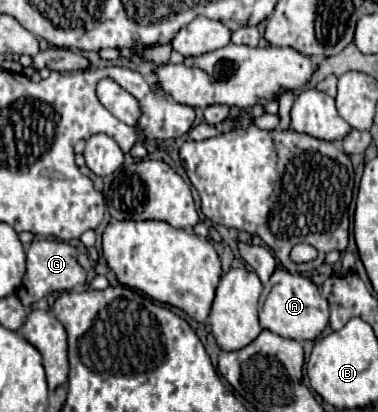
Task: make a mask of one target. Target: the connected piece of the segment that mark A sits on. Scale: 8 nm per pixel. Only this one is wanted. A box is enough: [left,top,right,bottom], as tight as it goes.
[259,270,329,342]

